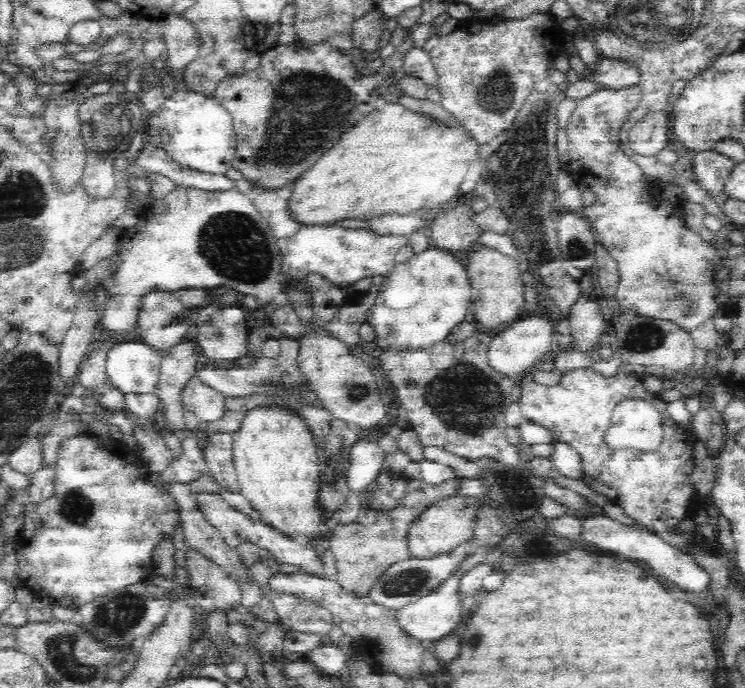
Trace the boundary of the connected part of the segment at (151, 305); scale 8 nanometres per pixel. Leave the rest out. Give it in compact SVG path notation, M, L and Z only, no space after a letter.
M150 292L139 308L139 336L162 355L182 343L192 326L191 308L185 307L174 292Z

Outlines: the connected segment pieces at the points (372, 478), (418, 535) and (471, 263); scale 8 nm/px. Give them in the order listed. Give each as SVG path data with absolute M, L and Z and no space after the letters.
M368 439L356 442L348 454L347 486L351 492L362 493L379 478L386 458L385 452L377 442Z
M454 495L439 499L426 507L411 523L407 530L409 553L414 558L427 559L435 554L454 550L455 546L471 539L475 510L479 507L479 498Z
M482 246L475 251L471 251L463 258L466 271L471 282L471 310L470 314L473 322L480 324L479 329L494 333L500 324L513 323L520 319L522 308L524 308L524 280L522 280L522 270L520 270L520 260L512 258L512 255L504 254L494 247Z

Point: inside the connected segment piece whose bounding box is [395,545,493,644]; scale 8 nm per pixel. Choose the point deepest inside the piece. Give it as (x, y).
(432, 617)

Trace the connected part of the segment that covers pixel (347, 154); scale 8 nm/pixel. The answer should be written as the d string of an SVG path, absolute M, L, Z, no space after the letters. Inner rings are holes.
M391 100L390 102L381 102L380 108L373 110L366 116L362 117L362 122L358 122L358 126L354 126L354 130L350 130L346 136L342 136L338 140L338 144L334 148L330 148L322 158L318 158L318 162L300 178L297 178L291 186L290 199L288 199L288 211L290 211L290 217L294 223L308 226L333 226L336 222L342 222L342 220L355 220L365 218L378 218L385 215L396 214L401 216L407 216L421 209L428 209L434 211L440 209L442 206L451 205L460 194L460 184L468 177L469 168L474 160L476 154L478 154L479 148L478 142L471 138L471 135L458 126L450 126L442 124L425 114L418 114L414 109L407 108L400 103L400 101Z

